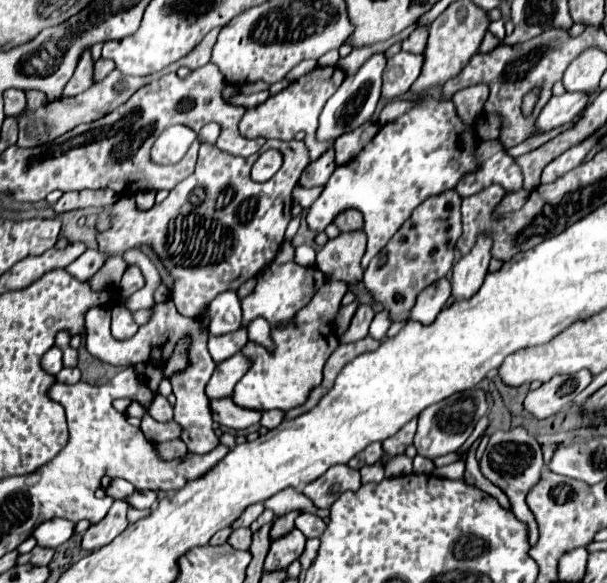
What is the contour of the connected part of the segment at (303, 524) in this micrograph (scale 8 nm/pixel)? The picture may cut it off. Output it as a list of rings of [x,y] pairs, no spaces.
[[[299,514],[295,528],[299,528],[307,538],[319,538],[325,530],[325,522],[315,514]]]

